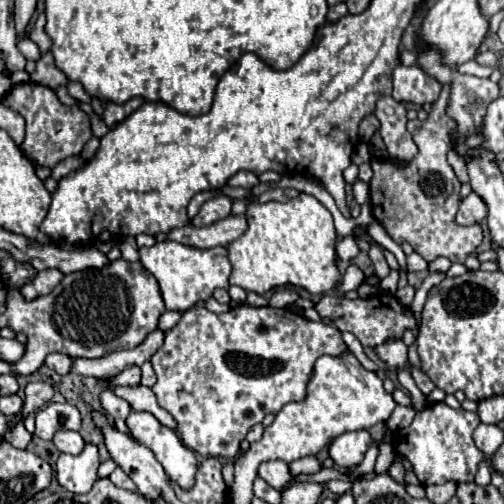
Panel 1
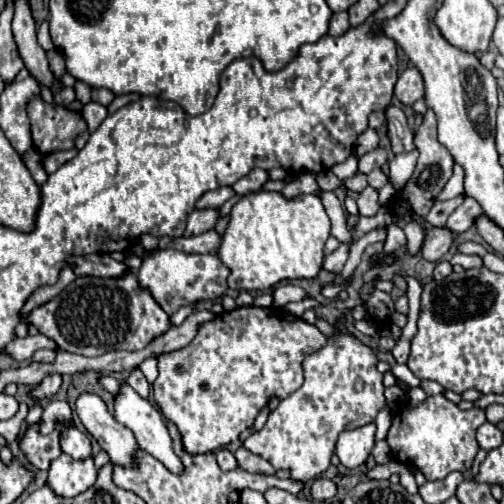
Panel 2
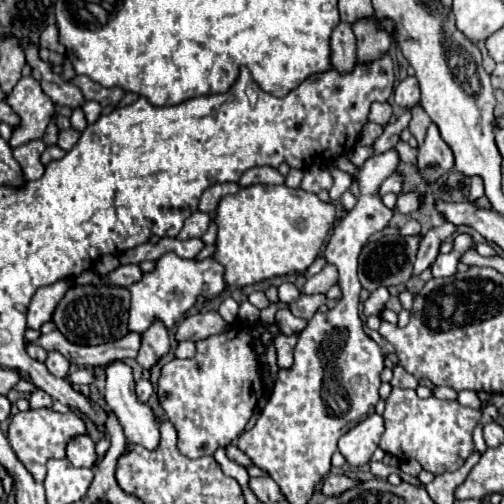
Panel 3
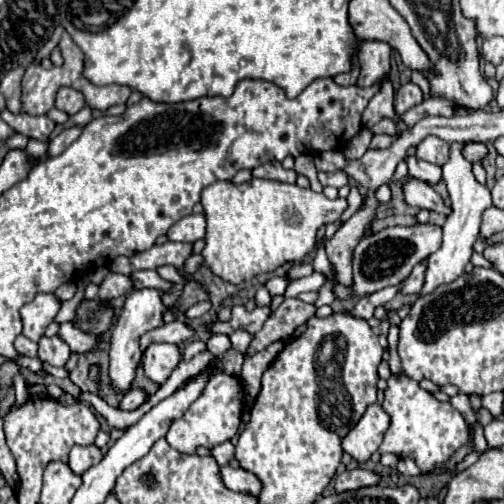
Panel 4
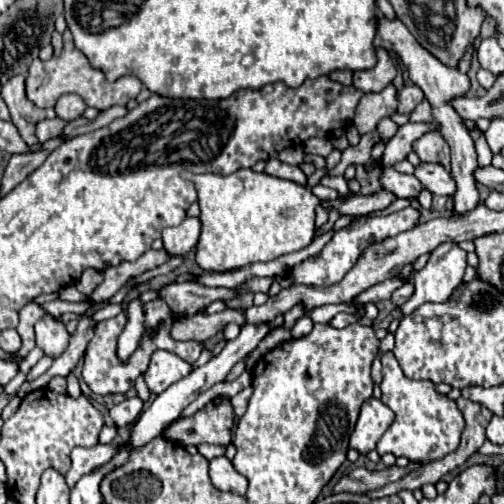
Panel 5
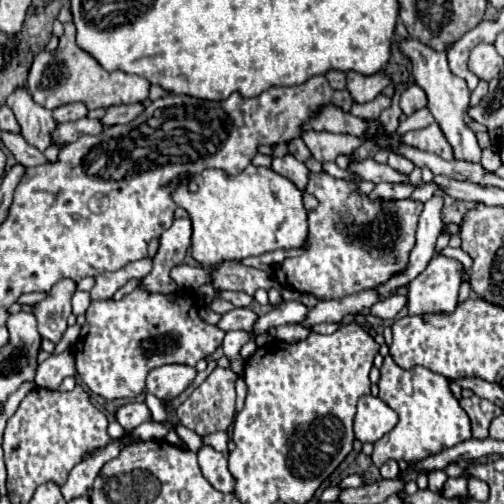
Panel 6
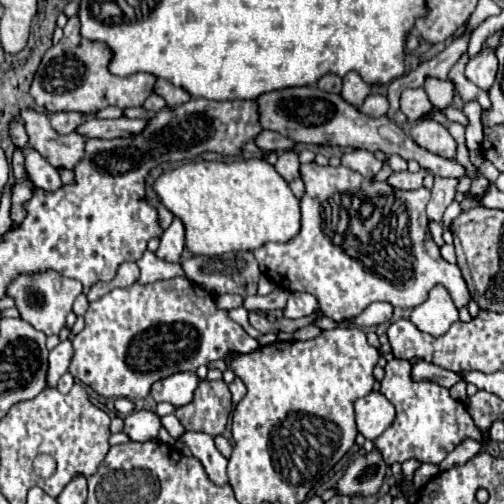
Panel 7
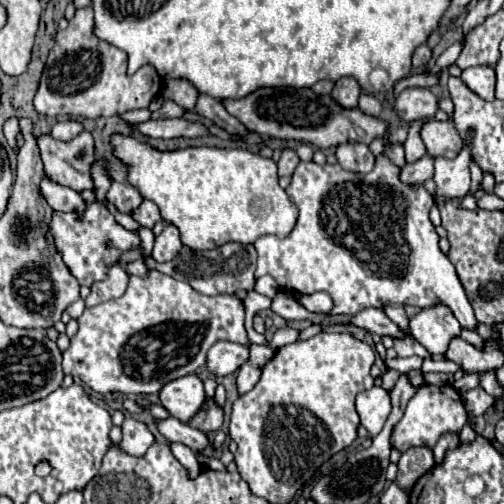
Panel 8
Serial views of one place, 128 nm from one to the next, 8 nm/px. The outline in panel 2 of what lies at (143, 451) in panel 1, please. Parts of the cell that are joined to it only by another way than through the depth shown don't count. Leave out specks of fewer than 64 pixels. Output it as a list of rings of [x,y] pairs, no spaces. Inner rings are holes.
[[[80,394],[76,398],[76,414],[114,464],[132,464],[132,452],[136,452],[138,444],[128,428],[116,424],[100,396]]]

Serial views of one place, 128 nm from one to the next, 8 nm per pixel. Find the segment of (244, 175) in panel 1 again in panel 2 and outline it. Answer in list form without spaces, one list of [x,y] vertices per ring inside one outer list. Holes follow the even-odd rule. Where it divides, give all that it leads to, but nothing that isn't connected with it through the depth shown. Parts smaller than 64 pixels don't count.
[[[254,168],[248,176],[240,178],[232,188],[234,188],[236,194],[244,196],[244,194],[248,194],[248,192],[256,192],[256,190],[260,190],[266,182],[268,182],[268,172],[262,170],[262,168]]]

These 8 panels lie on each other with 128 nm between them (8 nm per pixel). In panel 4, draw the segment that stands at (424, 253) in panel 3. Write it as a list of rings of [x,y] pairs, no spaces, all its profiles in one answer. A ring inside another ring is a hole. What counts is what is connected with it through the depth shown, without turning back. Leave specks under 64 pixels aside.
[[[424,262],[422,264],[418,264],[414,270],[412,270],[412,274],[404,280],[404,286],[402,286],[402,294],[418,294],[420,292],[420,288],[422,288],[422,284],[424,284]]]

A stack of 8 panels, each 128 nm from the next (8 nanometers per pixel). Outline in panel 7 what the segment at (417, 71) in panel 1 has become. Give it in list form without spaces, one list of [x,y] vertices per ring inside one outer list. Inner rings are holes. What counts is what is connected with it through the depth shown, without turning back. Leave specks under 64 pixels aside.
[[[414,88],[414,90],[404,90],[400,98],[400,110],[406,114],[410,122],[418,120],[424,112],[432,108],[432,102],[426,94],[424,88]]]

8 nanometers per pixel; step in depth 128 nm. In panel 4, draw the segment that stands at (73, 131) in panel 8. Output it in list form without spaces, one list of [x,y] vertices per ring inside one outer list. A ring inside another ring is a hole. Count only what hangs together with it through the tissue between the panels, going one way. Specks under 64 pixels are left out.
[[[62,88],[56,96],[56,108],[60,108],[62,112],[66,112],[68,116],[74,116],[78,110],[82,110],[86,106],[82,92],[72,90],[72,88]]]

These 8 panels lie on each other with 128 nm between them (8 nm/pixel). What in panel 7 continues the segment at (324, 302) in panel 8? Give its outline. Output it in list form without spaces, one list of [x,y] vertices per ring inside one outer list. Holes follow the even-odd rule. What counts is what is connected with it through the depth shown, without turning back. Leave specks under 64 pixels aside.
[[[292,292],[288,298],[288,304],[284,308],[284,316],[302,318],[302,316],[310,316],[318,310],[320,310],[320,304],[318,304],[316,296],[308,294],[308,292]]]

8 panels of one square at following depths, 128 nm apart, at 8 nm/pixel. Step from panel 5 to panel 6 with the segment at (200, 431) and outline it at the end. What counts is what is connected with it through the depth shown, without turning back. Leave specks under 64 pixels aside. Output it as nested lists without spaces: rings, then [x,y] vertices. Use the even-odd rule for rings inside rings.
[[[214,432],[214,434],[208,434],[204,436],[204,442],[210,444],[212,448],[216,448],[218,452],[228,452],[228,434],[226,432]]]

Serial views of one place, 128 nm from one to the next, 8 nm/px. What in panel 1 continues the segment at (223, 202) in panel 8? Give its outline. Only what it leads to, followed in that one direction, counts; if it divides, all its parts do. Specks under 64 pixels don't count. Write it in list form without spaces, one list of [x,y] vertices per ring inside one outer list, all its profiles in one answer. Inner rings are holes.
[[[298,194],[286,202],[252,202],[246,208],[246,232],[226,246],[228,260],[232,264],[230,284],[244,288],[246,292],[268,294],[278,286],[300,286],[310,294],[324,294],[332,290],[340,282],[340,274],[336,268],[336,230],[332,214],[310,194]]]

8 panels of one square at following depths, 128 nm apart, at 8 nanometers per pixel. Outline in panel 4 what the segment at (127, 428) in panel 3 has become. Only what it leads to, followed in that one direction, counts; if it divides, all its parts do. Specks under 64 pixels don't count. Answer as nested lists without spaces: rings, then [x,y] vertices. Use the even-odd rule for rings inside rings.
[[[144,288],[144,290],[134,290],[128,294],[126,302],[124,302],[124,308],[120,312],[120,318],[118,318],[118,324],[112,332],[112,348],[110,348],[110,378],[112,378],[112,384],[114,388],[126,392],[130,390],[130,384],[134,380],[134,374],[136,374],[136,366],[138,366],[138,360],[140,360],[140,336],[158,328],[162,324],[162,312],[164,312],[164,304],[160,300],[162,292],[156,292],[156,290],[150,290],[150,288]]]

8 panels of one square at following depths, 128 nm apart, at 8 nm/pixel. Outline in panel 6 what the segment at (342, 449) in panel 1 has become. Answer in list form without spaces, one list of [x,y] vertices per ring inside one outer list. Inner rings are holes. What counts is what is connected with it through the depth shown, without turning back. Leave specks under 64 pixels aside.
[[[362,396],[354,418],[354,434],[360,442],[376,442],[398,422],[398,414],[376,396]]]

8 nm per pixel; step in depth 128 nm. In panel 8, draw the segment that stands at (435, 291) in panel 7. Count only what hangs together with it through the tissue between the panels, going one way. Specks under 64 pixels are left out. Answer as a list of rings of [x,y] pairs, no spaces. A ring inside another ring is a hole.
[[[444,304],[420,310],[414,318],[410,318],[410,330],[412,336],[430,354],[444,354],[448,350],[448,344],[460,336],[460,324],[452,312],[444,308]]]

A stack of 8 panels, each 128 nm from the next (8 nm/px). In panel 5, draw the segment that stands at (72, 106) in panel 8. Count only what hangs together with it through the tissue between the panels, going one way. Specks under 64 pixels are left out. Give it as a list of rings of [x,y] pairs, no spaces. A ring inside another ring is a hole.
[[[70,30],[64,32],[64,48],[58,56],[52,56],[48,62],[44,62],[44,80],[30,80],[30,72],[26,78],[26,94],[38,108],[52,108],[56,100],[62,94],[78,94],[88,106],[94,106],[98,110],[106,110],[110,106],[126,106],[130,100],[134,100],[142,90],[142,82],[136,76],[122,76],[114,82],[108,82],[106,76],[92,68],[88,58],[74,46]]]

